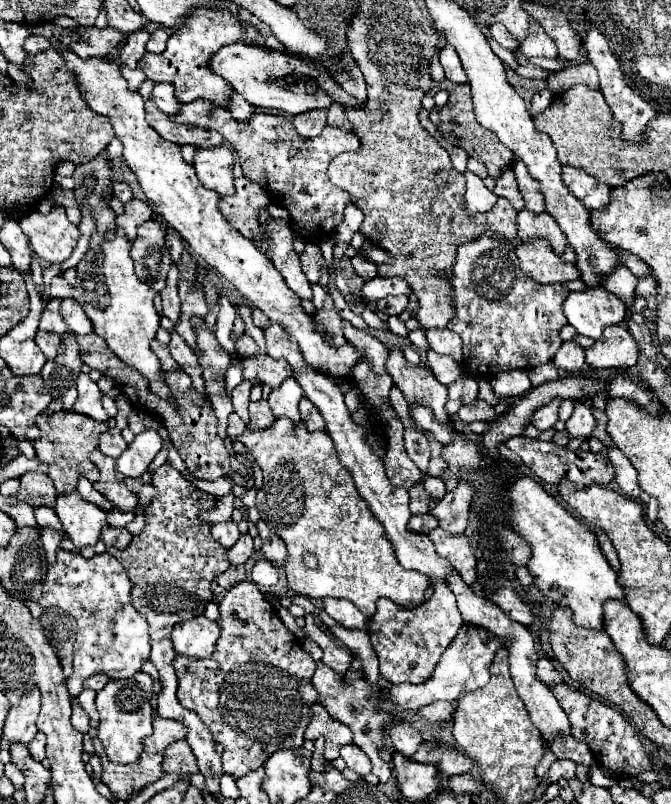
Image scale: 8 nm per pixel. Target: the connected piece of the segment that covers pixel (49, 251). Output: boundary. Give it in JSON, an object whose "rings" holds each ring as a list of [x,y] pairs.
{"rings":[[[54,206],[46,216],[40,212],[32,212],[24,216],[20,226],[30,238],[36,256],[50,264],[64,262],[72,254],[80,238],[78,226],[68,220],[62,206]]]}

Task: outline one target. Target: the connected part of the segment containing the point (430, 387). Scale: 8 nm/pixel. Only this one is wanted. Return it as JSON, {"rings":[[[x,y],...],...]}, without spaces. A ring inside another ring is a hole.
{"rings":[[[398,346],[390,348],[386,360],[386,372],[392,376],[394,384],[402,390],[410,404],[430,406],[438,422],[448,424],[450,416],[444,408],[448,398],[448,388],[440,384],[426,366],[412,366]]]}

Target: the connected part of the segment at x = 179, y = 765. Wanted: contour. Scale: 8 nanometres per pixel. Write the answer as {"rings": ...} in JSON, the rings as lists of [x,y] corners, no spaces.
{"rings":[[[186,740],[170,744],[170,748],[164,754],[162,768],[164,768],[164,772],[174,772],[174,774],[182,774],[182,776],[198,772],[196,758],[192,756],[192,750],[188,748]]]}

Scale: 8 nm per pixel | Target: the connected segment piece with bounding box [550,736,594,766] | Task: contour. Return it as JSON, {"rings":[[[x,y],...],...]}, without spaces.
{"rings":[[[568,736],[568,740],[556,740],[556,744],[552,744],[550,750],[554,752],[556,758],[570,758],[576,764],[590,766],[594,762],[594,756],[592,756],[588,744],[574,740],[572,736]]]}

